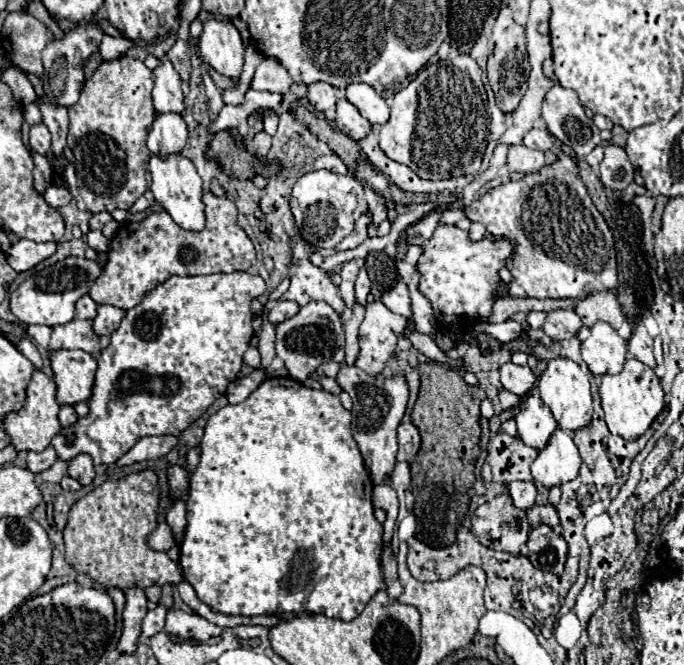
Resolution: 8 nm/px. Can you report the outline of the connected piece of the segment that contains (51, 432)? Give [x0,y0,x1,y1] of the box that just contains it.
[4,371,62,453]

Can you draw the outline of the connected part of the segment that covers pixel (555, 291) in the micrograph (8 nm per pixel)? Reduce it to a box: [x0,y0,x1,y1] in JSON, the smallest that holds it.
[466,155,618,299]

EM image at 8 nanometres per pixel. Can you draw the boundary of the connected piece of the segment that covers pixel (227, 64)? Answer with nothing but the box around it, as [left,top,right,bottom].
[200,19,244,79]

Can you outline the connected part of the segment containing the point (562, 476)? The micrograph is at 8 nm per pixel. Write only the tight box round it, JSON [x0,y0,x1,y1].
[532,429,582,489]

